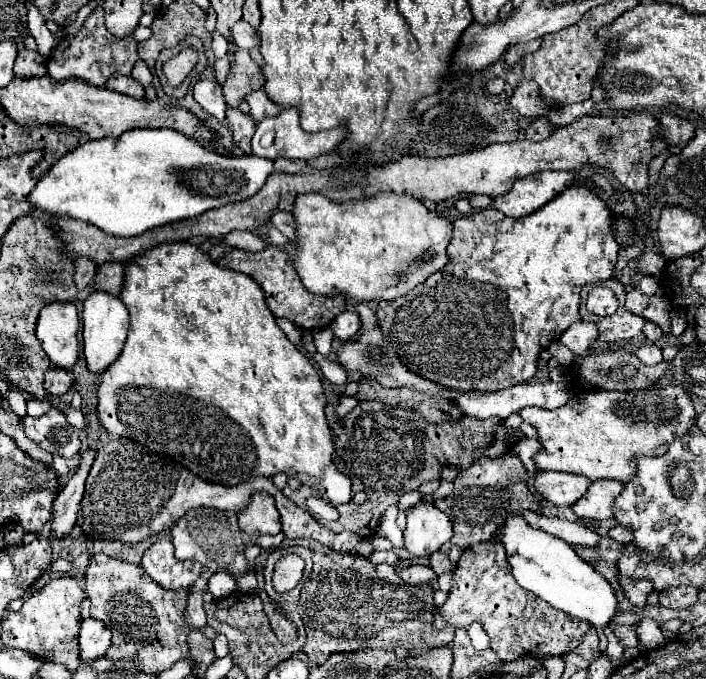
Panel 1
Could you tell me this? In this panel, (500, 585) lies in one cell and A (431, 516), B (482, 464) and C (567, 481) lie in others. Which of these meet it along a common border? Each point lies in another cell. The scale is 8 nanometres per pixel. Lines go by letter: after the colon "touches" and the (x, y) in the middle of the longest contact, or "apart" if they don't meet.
A: apart
B: touches (478, 542)
C: apart

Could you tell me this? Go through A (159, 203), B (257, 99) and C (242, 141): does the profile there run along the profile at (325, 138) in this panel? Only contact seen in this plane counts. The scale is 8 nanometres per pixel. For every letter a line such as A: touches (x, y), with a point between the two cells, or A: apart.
A: touches (262, 156)
B: touches (270, 116)
C: touches (251, 137)

